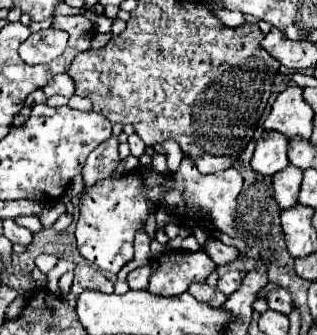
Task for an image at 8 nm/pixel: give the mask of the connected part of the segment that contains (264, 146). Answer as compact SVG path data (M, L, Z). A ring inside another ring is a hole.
M264 132L256 142L250 166L258 174L272 176L288 166L288 150L290 150L288 136L282 136L282 132Z

